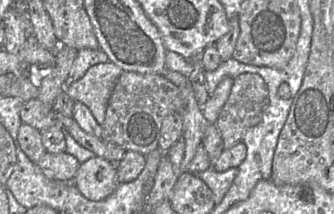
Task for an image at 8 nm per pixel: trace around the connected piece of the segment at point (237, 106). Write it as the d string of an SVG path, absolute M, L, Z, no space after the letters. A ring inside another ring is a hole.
M242 73L234 79L228 100L215 123L225 150L242 141L247 131L259 124L269 104L269 90L255 73Z

